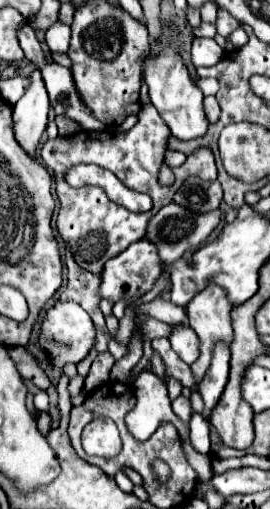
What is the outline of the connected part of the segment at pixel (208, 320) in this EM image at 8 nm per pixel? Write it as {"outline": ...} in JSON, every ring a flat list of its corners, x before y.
{"outline":[[207,286,195,296,195,300,191,300,191,304,187,304,189,326,197,332,201,350,199,358,191,364,197,382,205,376,211,364,215,344,223,342,229,346,233,340,231,308,231,302,219,286]]}

